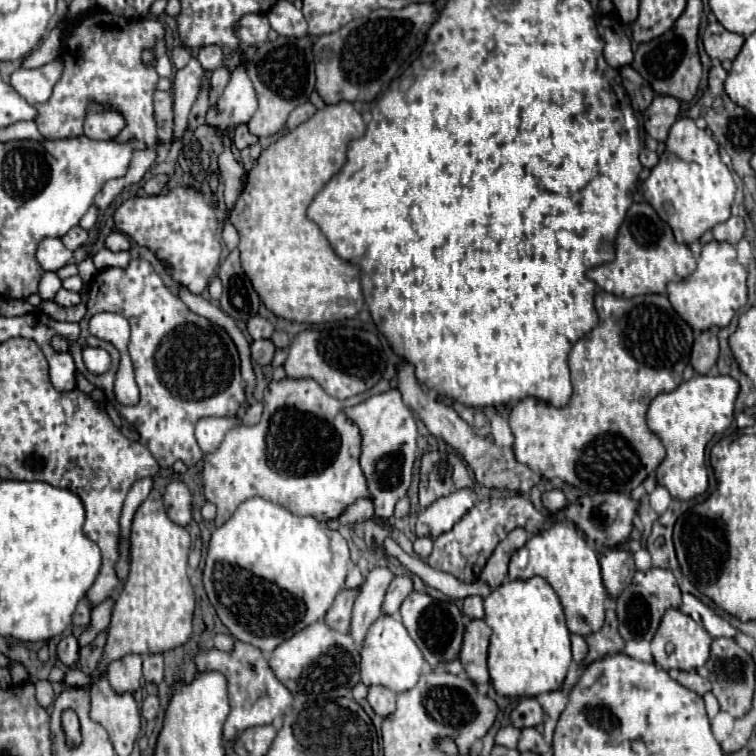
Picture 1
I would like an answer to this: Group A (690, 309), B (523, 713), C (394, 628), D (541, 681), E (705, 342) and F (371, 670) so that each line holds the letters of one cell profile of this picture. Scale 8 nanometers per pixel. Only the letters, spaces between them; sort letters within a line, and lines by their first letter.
A
B
C F
D
E

